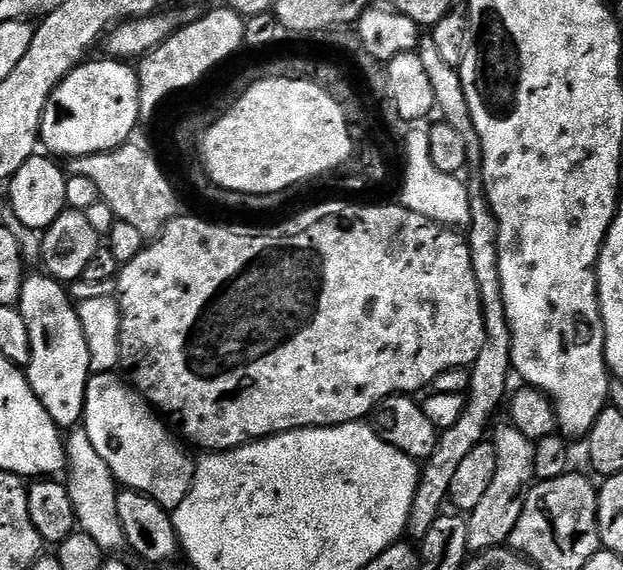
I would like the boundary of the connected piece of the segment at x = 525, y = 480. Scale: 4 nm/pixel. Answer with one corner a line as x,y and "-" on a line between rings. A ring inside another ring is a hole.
505,425
505,427
499,428
497,432
495,431
492,432
492,435
494,435
491,435
491,442
497,454
495,478
491,480
491,485
487,488
487,493
484,495
483,501
479,501
479,505
475,505
475,509
468,512
467,515
467,545
470,552
473,553
503,547
508,544
511,533
519,521
519,513
523,513
525,496
535,479
533,472
534,444
531,440
523,437
523,433
519,433
519,429
515,429
511,425

